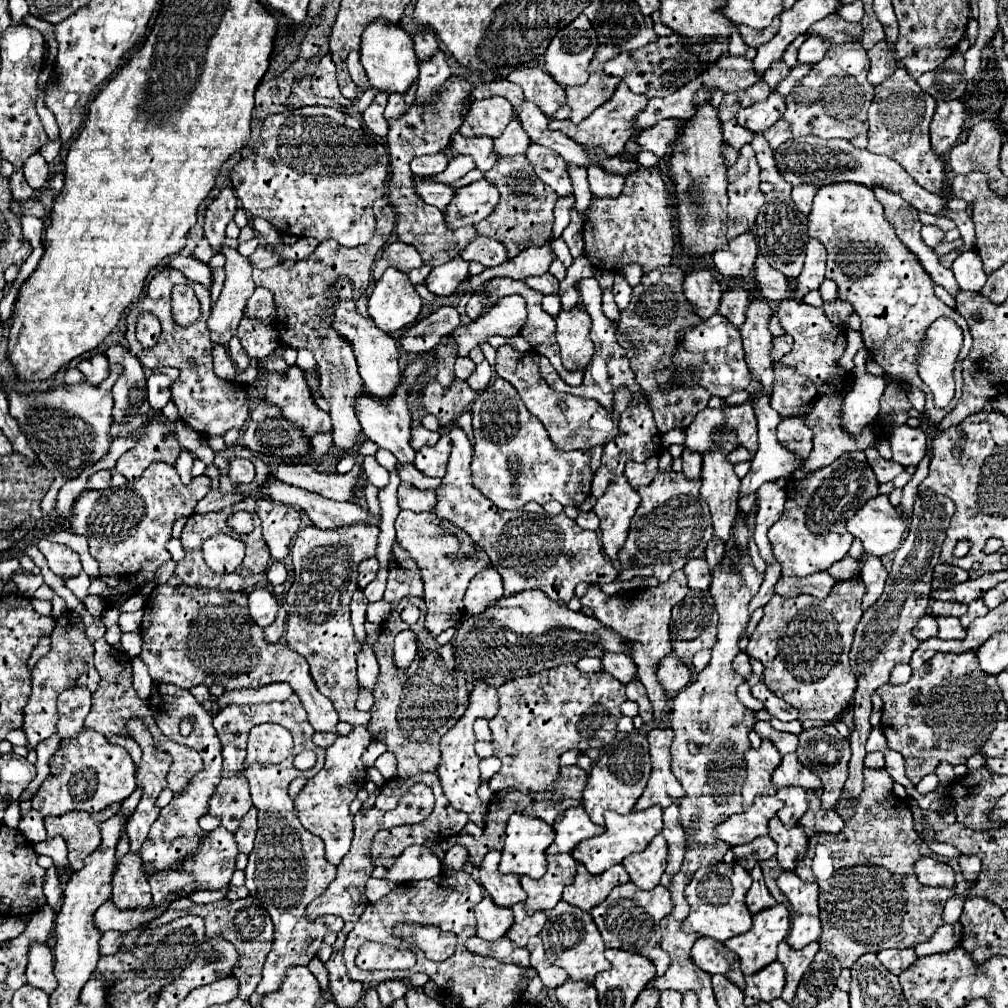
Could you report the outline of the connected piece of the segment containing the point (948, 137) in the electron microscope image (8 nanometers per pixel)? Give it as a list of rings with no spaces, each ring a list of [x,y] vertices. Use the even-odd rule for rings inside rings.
[[[962,100],[938,102],[932,124],[930,124],[932,150],[936,154],[946,154],[952,148],[952,144],[956,144],[962,132],[964,118],[966,118],[966,110]]]

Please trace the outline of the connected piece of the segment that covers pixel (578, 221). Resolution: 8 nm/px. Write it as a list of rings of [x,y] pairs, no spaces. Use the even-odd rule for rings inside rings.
[[[576,206],[572,208],[572,216],[570,216],[570,224],[566,226],[566,230],[562,232],[562,240],[568,244],[572,256],[580,256],[584,250],[584,242],[582,242],[582,224],[584,224],[584,216],[576,210]]]

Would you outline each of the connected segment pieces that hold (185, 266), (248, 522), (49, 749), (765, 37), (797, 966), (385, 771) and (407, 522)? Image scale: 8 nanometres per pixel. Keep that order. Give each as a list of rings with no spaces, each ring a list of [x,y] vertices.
[[[174,256],[174,258],[170,258],[164,266],[182,272],[188,280],[198,282],[198,284],[204,284],[206,288],[210,288],[210,284],[212,284],[210,268],[208,268],[204,262],[200,262],[200,260],[192,258],[192,256],[188,256],[188,258],[186,258],[186,256]]]
[[[234,512],[232,516],[228,516],[228,526],[230,526],[236,534],[248,534],[250,530],[254,530],[252,514],[250,514],[250,512]]]
[[[53,734],[35,748],[37,754],[37,762],[35,764],[36,776],[28,788],[22,793],[18,801],[24,802],[30,800],[37,793],[42,782],[50,772],[50,767],[48,766],[50,758],[52,758],[56,750],[58,750],[61,741],[62,739],[57,734]]]
[[[776,16],[774,22],[768,28],[764,28],[764,30],[754,30],[754,28],[748,28],[748,26],[738,26],[738,34],[746,42],[746,46],[758,48],[758,46],[762,46],[762,44],[766,44],[768,40],[774,38],[774,34],[778,32],[778,26],[780,26],[780,18]]]
[[[786,942],[778,944],[778,962],[782,962],[782,966],[786,970],[786,986],[784,986],[784,992],[782,992],[784,1002],[792,1004],[792,998],[796,994],[800,978],[802,978],[804,970],[810,966],[818,948],[820,948],[818,942],[812,942],[802,950],[792,950]]]
[[[384,752],[384,754],[376,760],[374,766],[380,770],[380,774],[382,774],[386,780],[396,778],[396,758],[394,758],[390,752]]]
[[[402,510],[396,518],[396,542],[412,556],[418,564],[422,582],[424,582],[424,602],[426,602],[425,626],[438,636],[450,626],[458,626],[465,616],[463,598],[472,576],[476,576],[482,568],[490,566],[490,558],[482,548],[474,548],[470,556],[458,556],[460,540],[456,534],[448,534],[442,528],[442,520],[432,512],[408,512]]]

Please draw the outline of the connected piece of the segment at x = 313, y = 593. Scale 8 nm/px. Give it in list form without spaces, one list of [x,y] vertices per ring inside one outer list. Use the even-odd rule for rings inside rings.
[[[352,524],[334,530],[306,526],[298,532],[292,546],[294,582],[286,594],[286,642],[306,658],[316,688],[332,700],[336,712],[356,710],[356,654],[360,652],[360,644],[350,622],[350,600],[358,588],[358,564],[376,554],[378,532],[374,524]]]

